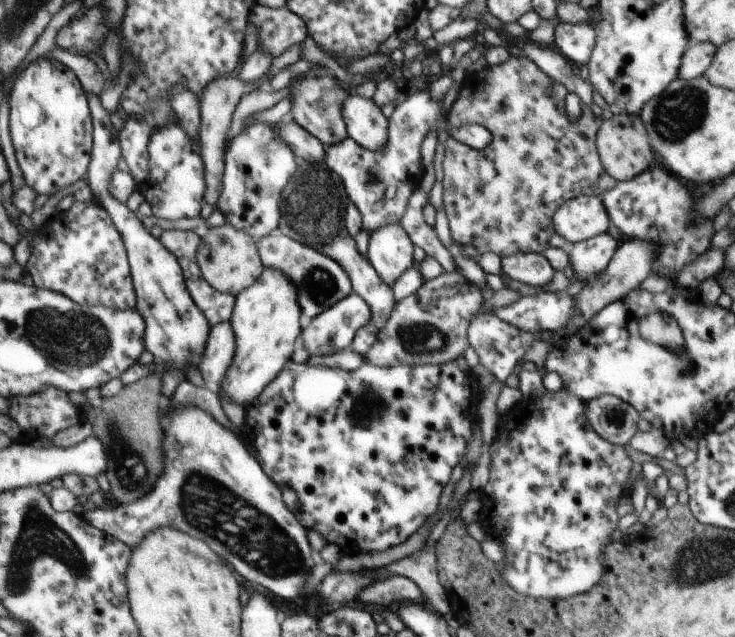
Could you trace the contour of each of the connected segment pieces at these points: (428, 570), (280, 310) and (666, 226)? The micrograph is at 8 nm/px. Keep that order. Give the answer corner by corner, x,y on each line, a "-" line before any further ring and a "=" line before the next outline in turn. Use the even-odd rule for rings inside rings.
422,547
408,557
403,557
384,567
371,570
374,570
379,581
390,576
407,577
419,588
423,598
430,604
431,610
439,615
444,615
450,611
447,592
436,575
434,547
431,550
424,550
=
266,266
254,285
237,296
233,323
238,349
233,366
222,384
223,393
234,403
245,406
254,401
286,368
293,352
300,345
302,306
298,286
279,269
=
656,164
637,177
616,181
616,185
599,198
606,207
609,219
619,229
623,240
642,240
654,243
658,251
653,259
650,274
665,278
676,285
676,274
685,266
711,248
715,234
711,219
702,219
694,212
691,192
681,181

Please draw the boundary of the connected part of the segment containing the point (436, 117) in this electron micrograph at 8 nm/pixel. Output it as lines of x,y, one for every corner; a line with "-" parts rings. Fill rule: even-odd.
429,90
410,96
401,96
396,102
389,122
389,140
380,151
368,151
351,137
325,148
324,164
342,179
349,204
353,204
362,219
362,230
368,234
383,225
399,223
406,214
410,198
421,178
422,151
425,136
431,129
439,130
446,123
449,136
466,143
471,148
482,149
489,144
490,132
481,125
451,127
445,114
445,103
435,99

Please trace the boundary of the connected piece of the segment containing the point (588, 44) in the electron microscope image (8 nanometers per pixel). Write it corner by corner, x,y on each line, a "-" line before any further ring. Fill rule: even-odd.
559,21
554,26
552,42
555,49
561,53
568,62
578,66
586,65
593,52
595,30
591,25
569,24

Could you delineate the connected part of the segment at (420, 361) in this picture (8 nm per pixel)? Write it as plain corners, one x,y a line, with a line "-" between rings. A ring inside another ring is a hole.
443,271
439,276
425,281
413,294
397,300
389,320
377,334
371,348
363,355
367,365
392,367
393,365
442,365
455,361
468,347
466,328
470,318
479,313
484,300
480,290
457,271

